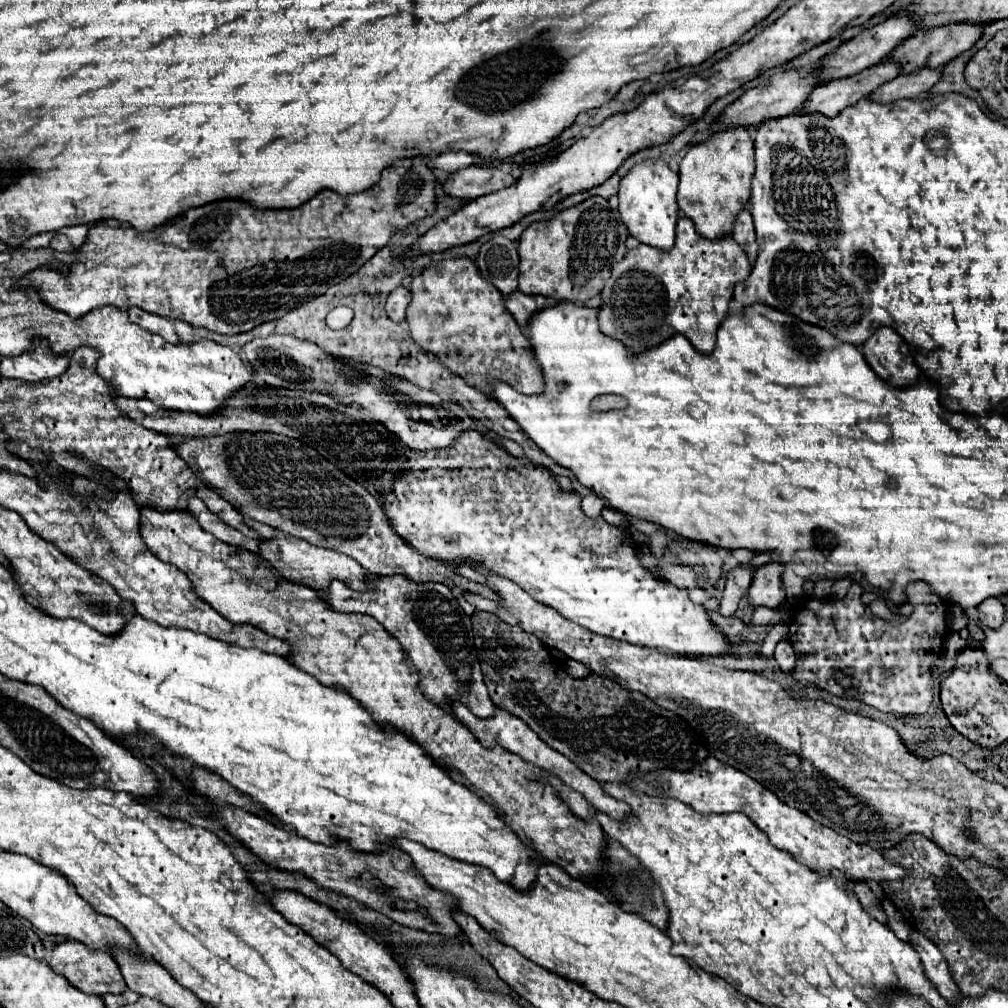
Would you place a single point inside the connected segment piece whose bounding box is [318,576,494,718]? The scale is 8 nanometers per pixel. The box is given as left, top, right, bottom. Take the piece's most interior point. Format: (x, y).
(426, 619)

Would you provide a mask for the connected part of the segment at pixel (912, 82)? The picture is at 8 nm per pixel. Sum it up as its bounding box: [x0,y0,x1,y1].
[870,68,942,102]

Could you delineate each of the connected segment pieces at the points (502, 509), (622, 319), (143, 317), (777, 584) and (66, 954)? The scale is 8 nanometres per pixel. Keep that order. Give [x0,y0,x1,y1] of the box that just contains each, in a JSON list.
[[382,430,734,654],[598,216,748,354],[128,308,180,342],[748,562,786,608],[48,940,126,996]]

